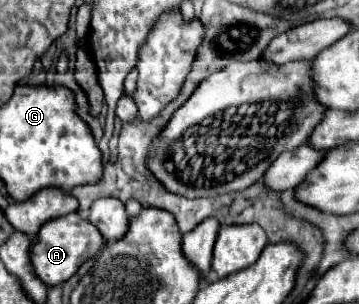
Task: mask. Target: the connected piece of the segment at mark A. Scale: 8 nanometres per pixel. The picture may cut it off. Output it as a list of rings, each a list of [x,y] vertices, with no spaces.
[[[69,213],[69,215],[47,221],[39,229],[39,233],[31,241],[29,259],[31,259],[37,279],[41,279],[47,287],[55,287],[55,285],[71,279],[89,257],[97,255],[101,245],[103,245],[101,233],[79,213]]]

